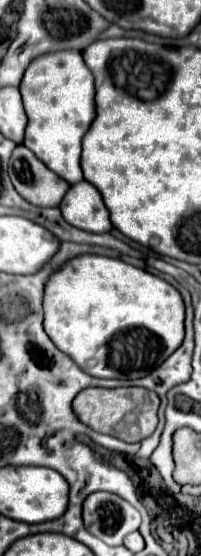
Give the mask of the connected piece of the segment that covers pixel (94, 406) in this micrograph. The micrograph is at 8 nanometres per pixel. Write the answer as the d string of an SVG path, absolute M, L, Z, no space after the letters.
M87 387L73 399L73 411L79 417L79 421L83 421L95 431L113 435L127 443L139 443L155 431L157 407L159 397L143 387L117 387L117 389Z

